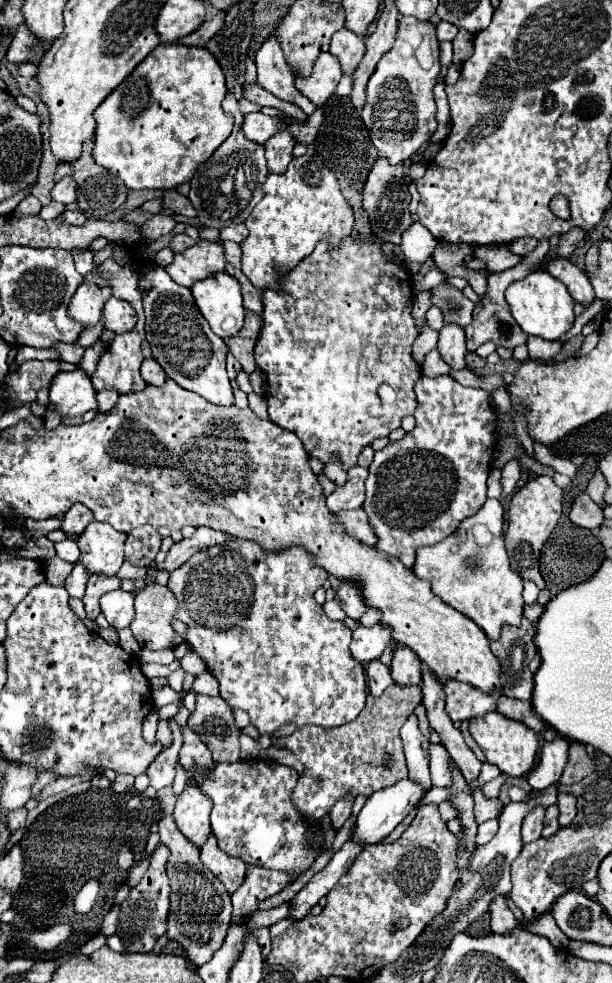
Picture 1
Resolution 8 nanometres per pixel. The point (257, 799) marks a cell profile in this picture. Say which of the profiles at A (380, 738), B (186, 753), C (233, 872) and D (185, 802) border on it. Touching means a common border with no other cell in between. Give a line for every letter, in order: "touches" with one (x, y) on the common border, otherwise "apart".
A: touches (299, 810)
B: touches (199, 765)
C: touches (226, 852)
D: touches (211, 802)

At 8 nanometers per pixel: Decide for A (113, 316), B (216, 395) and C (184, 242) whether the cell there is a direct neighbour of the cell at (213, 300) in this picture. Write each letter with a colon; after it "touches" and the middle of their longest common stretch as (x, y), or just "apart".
A: apart
B: touches (204, 318)
C: apart

